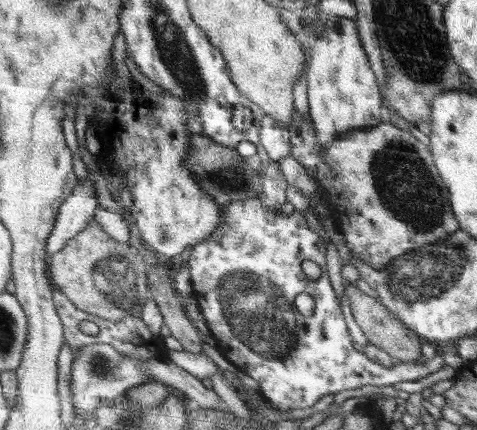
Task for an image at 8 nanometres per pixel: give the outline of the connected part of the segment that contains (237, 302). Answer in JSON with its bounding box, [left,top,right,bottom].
[188,198,445,411]

